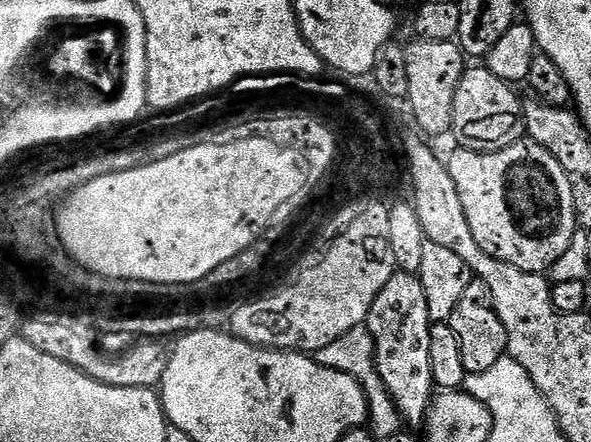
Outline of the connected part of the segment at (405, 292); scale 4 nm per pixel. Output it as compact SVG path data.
M394 271L392 278L379 290L369 311L367 327L373 339L373 354L377 358L377 373L407 425L424 425L429 405L435 397L431 374L431 321L427 310L427 294L420 279L411 273Z

